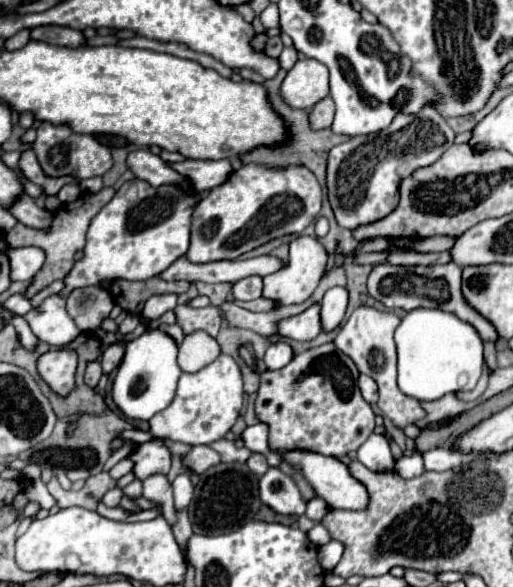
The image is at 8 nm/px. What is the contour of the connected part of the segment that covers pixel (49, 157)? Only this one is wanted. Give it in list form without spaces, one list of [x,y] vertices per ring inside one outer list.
[[[42,123],[38,127],[38,137],[34,141],[34,153],[38,157],[38,163],[42,171],[48,177],[66,177],[76,175],[78,181],[90,179],[96,175],[104,175],[112,167],[112,153],[106,145],[102,145],[94,135],[84,135],[72,131],[70,125],[52,125]]]

